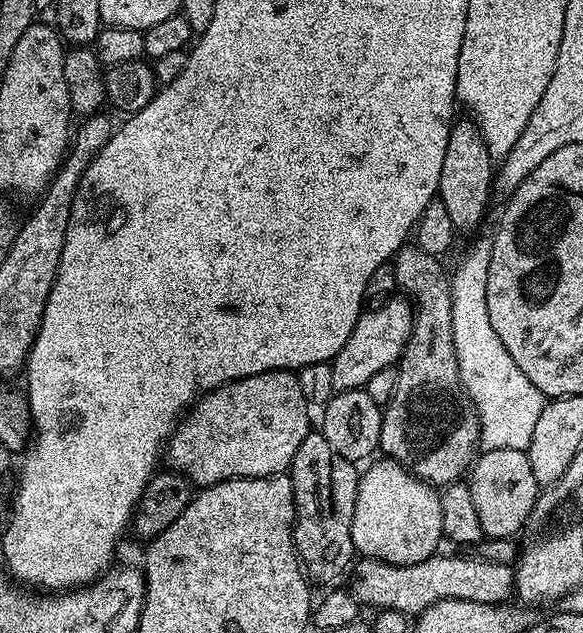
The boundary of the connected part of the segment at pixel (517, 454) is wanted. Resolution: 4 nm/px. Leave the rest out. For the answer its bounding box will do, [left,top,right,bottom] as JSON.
[469,450,541,538]

